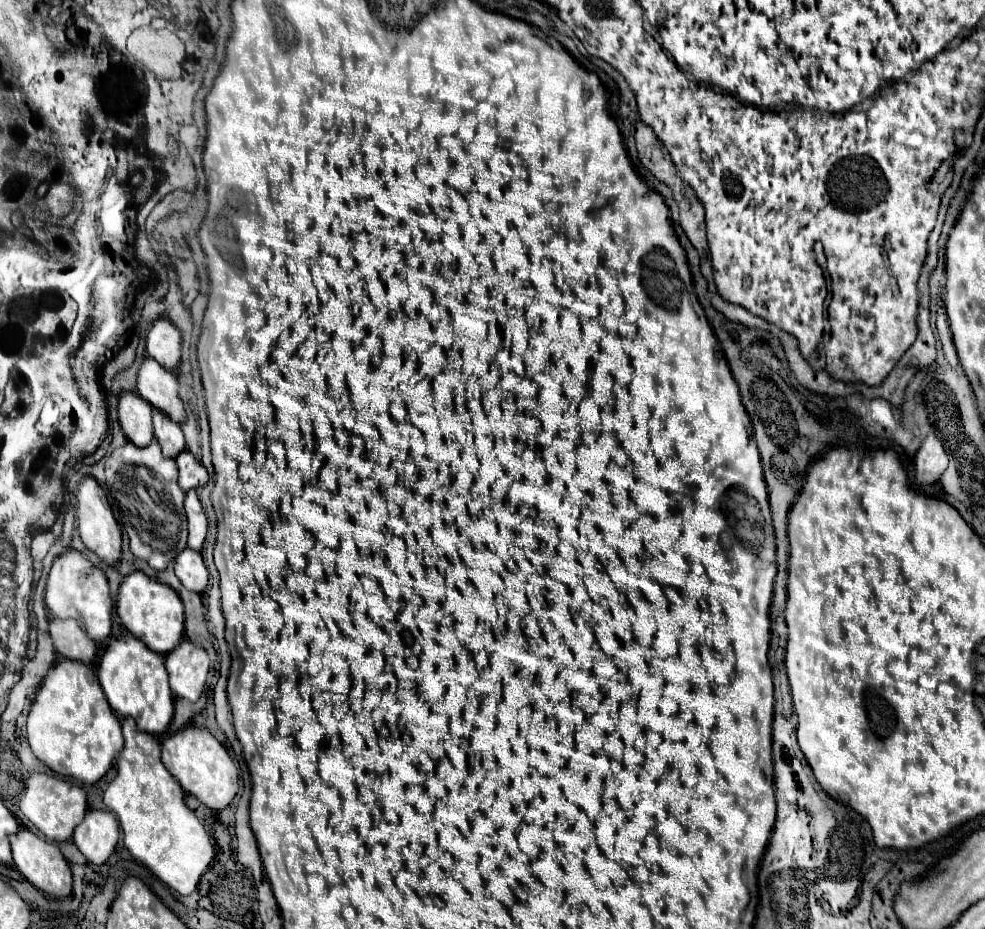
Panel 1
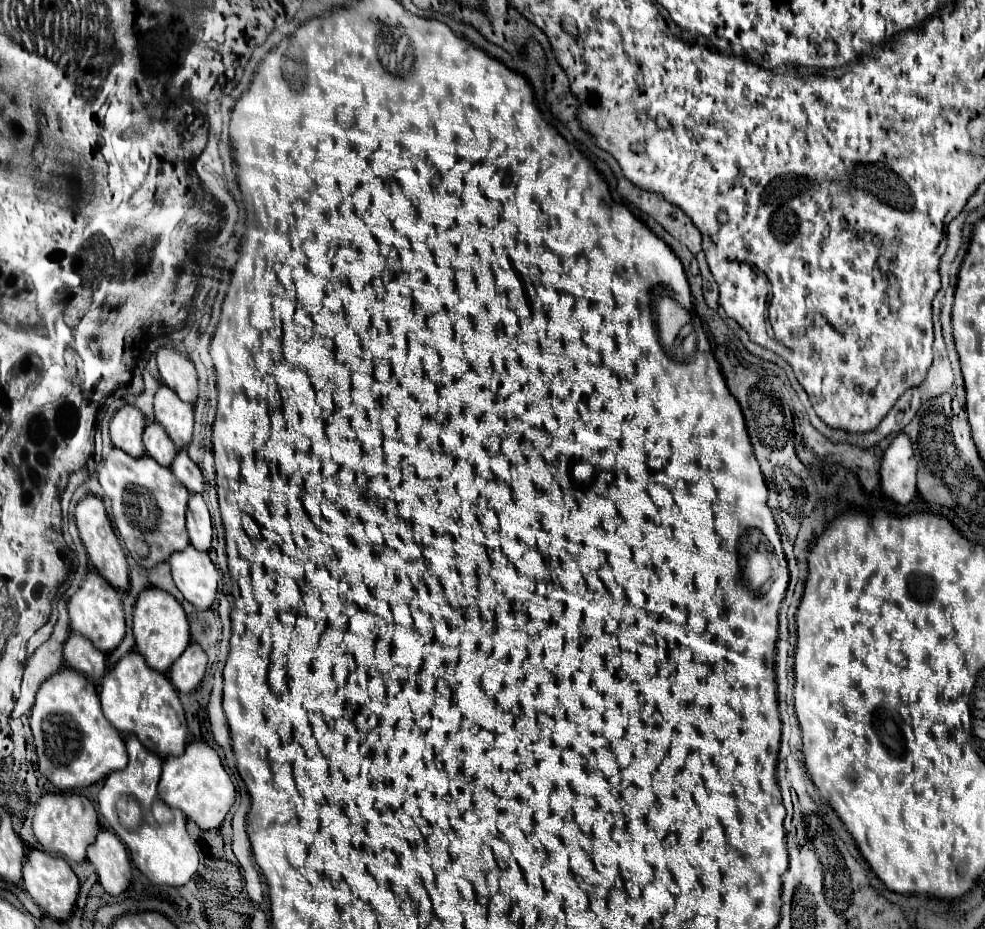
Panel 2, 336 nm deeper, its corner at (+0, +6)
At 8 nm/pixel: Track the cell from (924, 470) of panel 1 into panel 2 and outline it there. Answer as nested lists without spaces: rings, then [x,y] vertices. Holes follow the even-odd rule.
[[[899,433],[885,449],[879,479],[885,497],[893,499],[899,505],[909,503],[917,495],[917,459],[905,433]]]

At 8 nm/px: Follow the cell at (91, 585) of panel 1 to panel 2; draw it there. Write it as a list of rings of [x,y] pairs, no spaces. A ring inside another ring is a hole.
[[[95,571],[87,573],[81,589],[69,599],[67,603],[69,609],[69,619],[71,619],[71,629],[75,633],[87,635],[87,639],[91,639],[91,643],[103,651],[103,653],[111,653],[125,637],[125,615],[123,615],[123,603],[121,603],[121,595]]]

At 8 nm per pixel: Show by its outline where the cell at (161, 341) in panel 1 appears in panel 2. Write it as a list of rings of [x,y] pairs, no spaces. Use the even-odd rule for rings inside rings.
[[[161,347],[157,351],[157,365],[163,385],[169,385],[185,403],[197,401],[197,371],[187,357]]]

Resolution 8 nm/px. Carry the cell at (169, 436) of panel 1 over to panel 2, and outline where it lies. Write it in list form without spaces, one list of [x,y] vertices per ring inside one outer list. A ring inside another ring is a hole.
[[[149,423],[145,427],[143,443],[145,443],[145,451],[149,457],[153,457],[157,463],[161,463],[165,467],[171,467],[171,463],[177,455],[177,449],[159,423]]]

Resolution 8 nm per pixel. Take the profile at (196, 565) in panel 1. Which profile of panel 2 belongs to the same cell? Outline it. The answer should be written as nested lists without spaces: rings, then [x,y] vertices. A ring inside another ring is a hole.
[[[187,547],[169,559],[171,577],[183,597],[199,609],[209,609],[215,601],[219,587],[219,573],[205,551]]]

